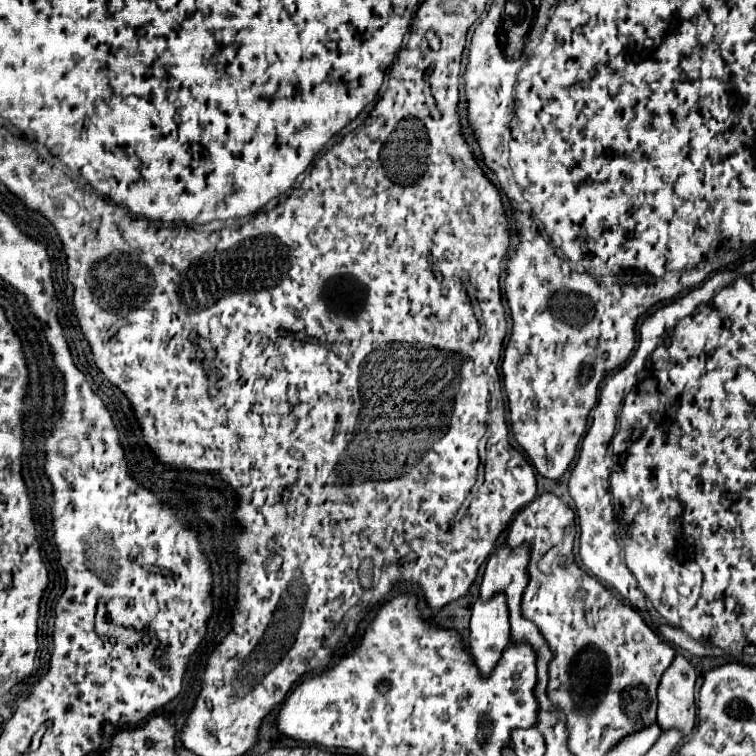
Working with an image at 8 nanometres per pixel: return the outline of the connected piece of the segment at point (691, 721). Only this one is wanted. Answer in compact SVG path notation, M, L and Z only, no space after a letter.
M677 655L671 667L663 673L659 683L659 709L657 721L661 729L677 727L683 735L687 735L695 725L695 681L697 673L693 665Z

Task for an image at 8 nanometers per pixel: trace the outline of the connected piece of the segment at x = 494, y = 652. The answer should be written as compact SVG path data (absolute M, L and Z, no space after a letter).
M495 593L491 599L479 599L473 605L469 649L483 675L489 675L501 659L501 651L511 643L509 609L503 593Z

